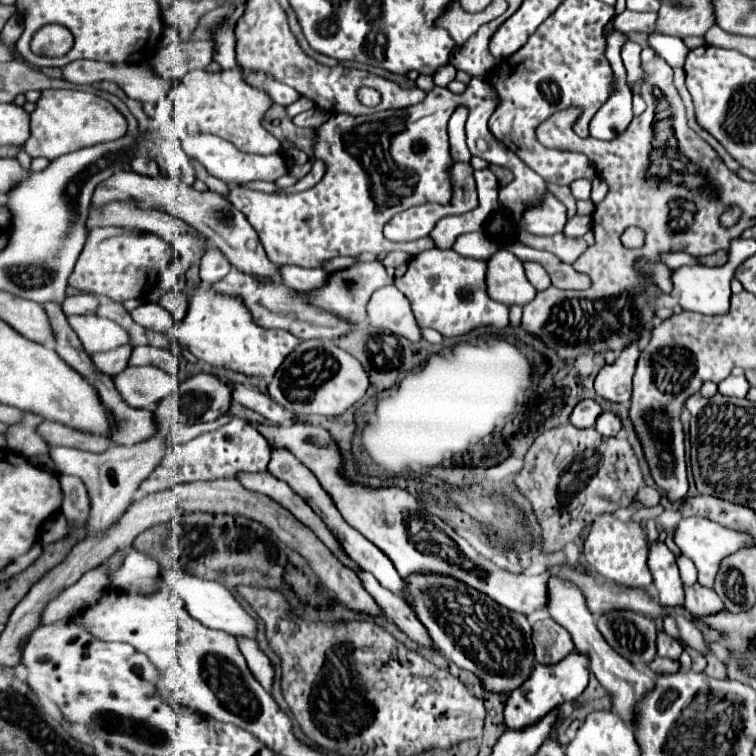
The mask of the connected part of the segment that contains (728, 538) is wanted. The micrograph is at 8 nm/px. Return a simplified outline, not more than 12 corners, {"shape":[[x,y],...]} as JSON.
{"shape":[[683,518],[673,536],[713,586],[721,558],[753,546],[749,534],[707,518]]}

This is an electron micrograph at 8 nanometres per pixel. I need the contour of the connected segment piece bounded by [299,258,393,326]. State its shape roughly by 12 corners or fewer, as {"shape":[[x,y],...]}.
{"shape":[[381,258],[329,274],[305,302],[357,326],[377,288],[393,284]]}

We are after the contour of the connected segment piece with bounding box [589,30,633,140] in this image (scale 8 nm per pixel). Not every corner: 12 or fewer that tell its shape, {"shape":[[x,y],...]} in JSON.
{"shape":[[625,34],[607,36],[613,94],[589,126],[591,136],[613,140],[633,120],[631,90],[619,50]]}

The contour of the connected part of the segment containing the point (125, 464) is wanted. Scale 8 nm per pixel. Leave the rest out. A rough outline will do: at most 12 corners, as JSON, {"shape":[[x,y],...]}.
{"shape":[[157,430],[101,454],[49,448],[89,492],[87,536],[113,526],[171,450]]}

